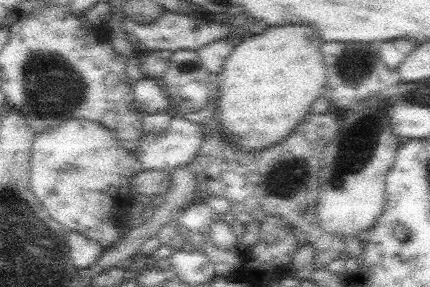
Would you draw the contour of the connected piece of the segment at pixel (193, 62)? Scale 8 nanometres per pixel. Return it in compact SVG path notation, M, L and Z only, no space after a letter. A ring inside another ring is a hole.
M178 50L170 56L170 64L166 74L160 78L164 90L170 96L170 106L172 106L172 116L174 118L184 118L190 122L196 122L198 126L202 126L206 130L206 140L200 146L200 150L196 152L192 164L192 172L194 178L198 182L198 192L204 192L210 198L224 198L230 202L230 214L234 216L234 220L240 220L242 226L250 226L250 222L264 222L266 218L280 218L282 222L286 222L286 226L290 226L296 232L304 232L306 238L306 246L312 246L312 268L314 270L326 270L326 266L332 260L344 258L344 240L342 238L332 238L332 234L324 234L324 230L318 226L316 222L316 204L318 204L318 172L320 172L320 162L324 156L324 150L330 142L334 142L340 126L338 120L334 118L334 114L328 110L326 114L312 114L308 112L306 118L302 120L302 124L298 124L294 128L294 134L290 134L284 142L278 142L278 158L260 158L258 154L246 154L240 152L236 146L226 144L226 138L220 138L218 134L218 122L214 118L216 114L216 94L218 94L218 78L216 74L208 72L198 58L196 50Z

